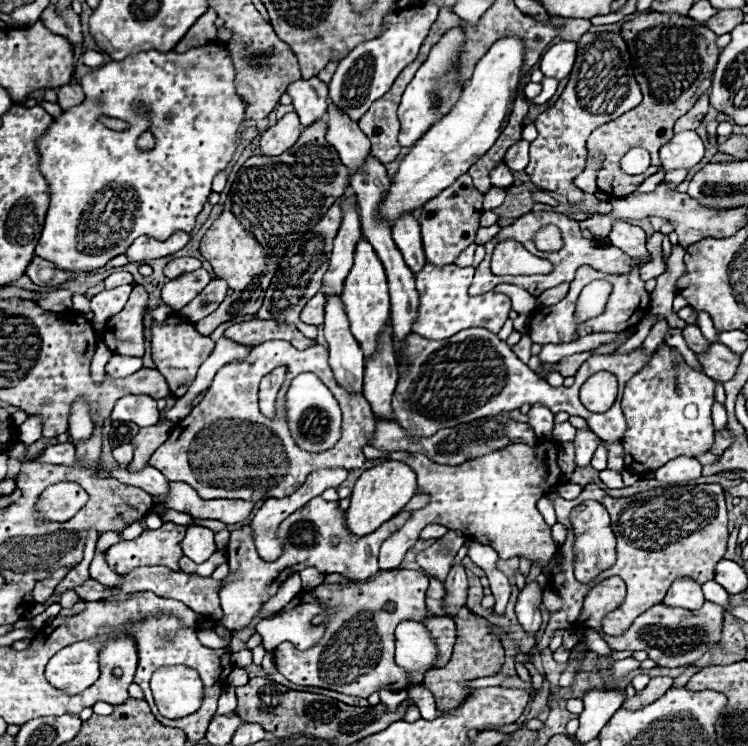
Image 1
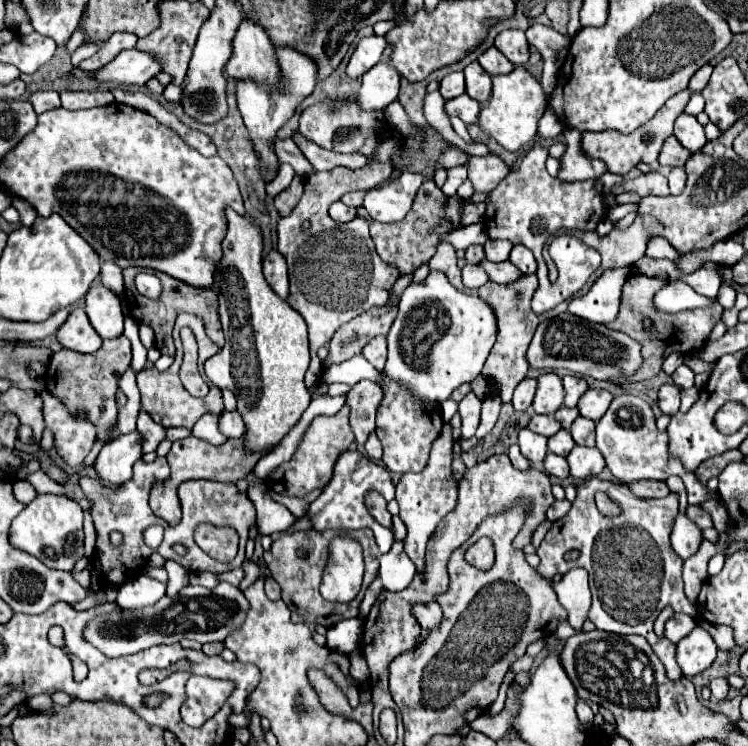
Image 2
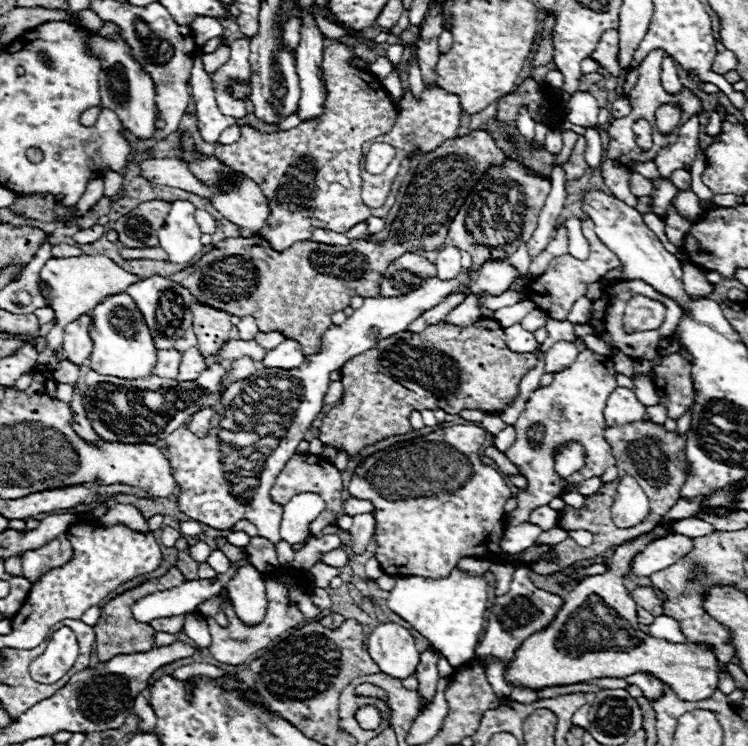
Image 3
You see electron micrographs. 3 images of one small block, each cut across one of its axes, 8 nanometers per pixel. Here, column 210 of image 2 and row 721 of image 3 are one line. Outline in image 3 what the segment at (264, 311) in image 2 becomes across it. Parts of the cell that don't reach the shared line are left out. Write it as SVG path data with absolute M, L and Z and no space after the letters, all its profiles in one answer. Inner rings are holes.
M366 704L366 706L360 706L360 708L356 710L356 720L358 720L358 724L360 724L364 730L374 730L374 728L378 728L380 722L382 722L382 712L380 712L376 706Z

